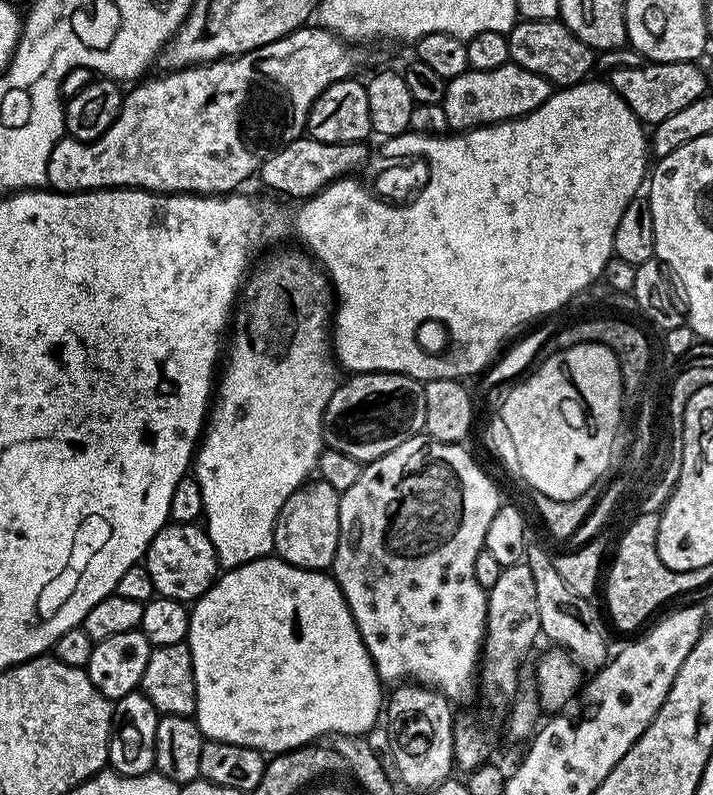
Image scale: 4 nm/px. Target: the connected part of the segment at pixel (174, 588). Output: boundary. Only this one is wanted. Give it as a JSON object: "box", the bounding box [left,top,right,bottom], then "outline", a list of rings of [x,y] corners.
{"box":[146,523,218,602],"outline":[[[167,523],[164,529],[150,542],[146,567],[159,595],[179,600],[195,602],[203,592],[212,587],[217,579],[218,561],[216,551],[207,531],[196,524]]]}

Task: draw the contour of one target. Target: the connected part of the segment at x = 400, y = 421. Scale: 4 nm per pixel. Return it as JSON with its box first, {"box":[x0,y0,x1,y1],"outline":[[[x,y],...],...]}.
{"box":[324,372,426,462],"outline":[[[362,372],[348,379],[352,380],[345,384],[343,381],[337,387],[324,411],[324,442],[327,447],[342,450],[342,454],[350,454],[350,458],[355,460],[371,462],[394,450],[394,446],[402,446],[402,442],[424,432],[426,398],[421,381],[400,372]]]}

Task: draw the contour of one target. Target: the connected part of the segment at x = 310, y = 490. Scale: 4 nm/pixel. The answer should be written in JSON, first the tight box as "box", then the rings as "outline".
{"box":[272,478,341,572],"outline":[[[319,478],[309,479],[300,485],[282,506],[274,526],[274,542],[272,543],[275,555],[288,564],[299,568],[307,568],[310,572],[328,570],[332,567],[332,560],[338,550],[340,537],[340,497],[341,493],[334,490],[326,481]]]}

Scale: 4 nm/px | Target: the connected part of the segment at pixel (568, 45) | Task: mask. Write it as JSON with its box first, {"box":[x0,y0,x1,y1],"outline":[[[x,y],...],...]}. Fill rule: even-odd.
{"box":[507,19,597,86],"outline":[[[521,19],[507,33],[507,38],[511,63],[546,78],[553,86],[578,84],[589,79],[596,63],[597,53],[594,49],[575,36],[559,19]]]}

